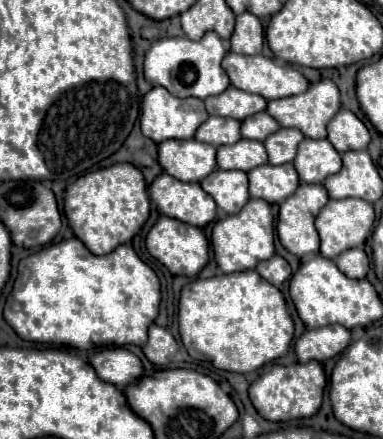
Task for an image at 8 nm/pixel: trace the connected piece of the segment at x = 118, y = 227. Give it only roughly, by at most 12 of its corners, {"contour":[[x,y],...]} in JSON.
{"contour":[[131,163],[67,187],[63,211],[91,253],[132,241],[147,221]]}

